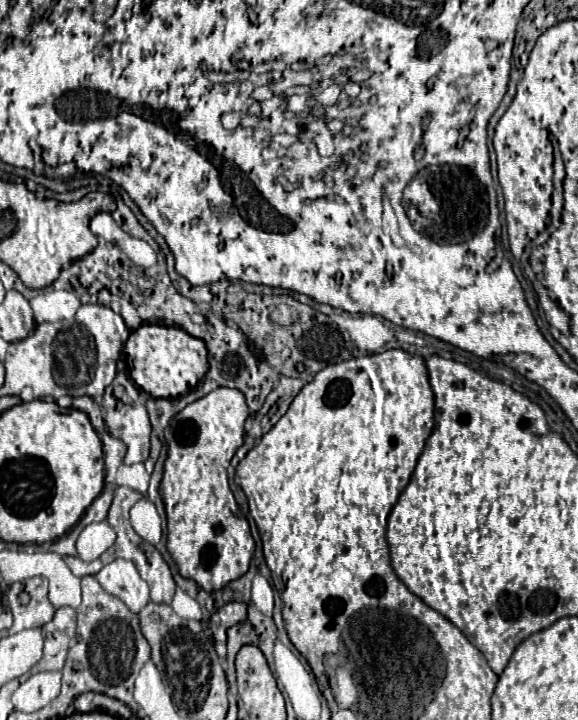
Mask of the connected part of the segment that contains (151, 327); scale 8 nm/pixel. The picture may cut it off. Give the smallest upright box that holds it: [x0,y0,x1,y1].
[124,324,208,398]

